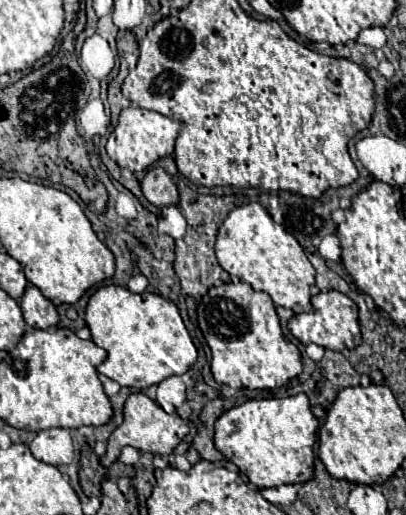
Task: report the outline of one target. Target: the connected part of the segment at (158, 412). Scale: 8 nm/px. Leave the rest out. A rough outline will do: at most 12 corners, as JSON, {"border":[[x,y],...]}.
{"border":[[147,395],[125,401],[125,421],[111,433],[103,467],[125,445],[169,455],[189,427]]}

